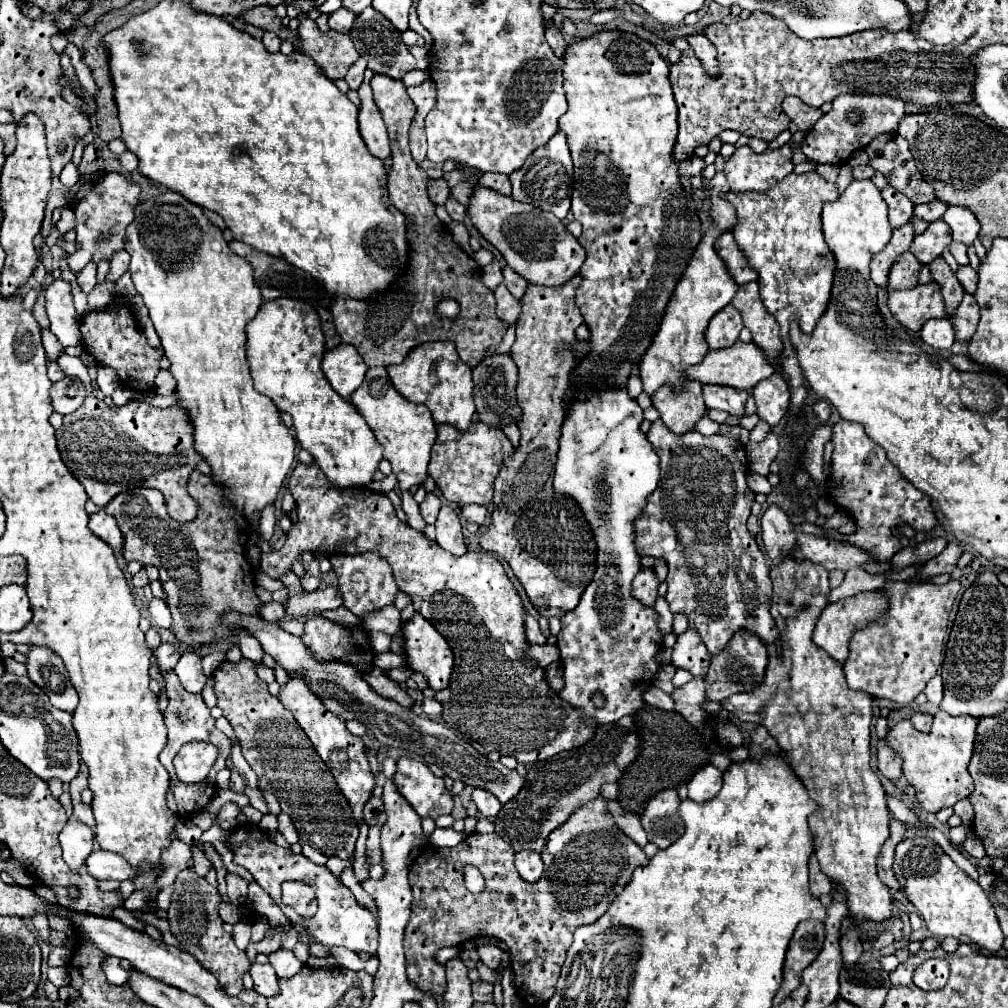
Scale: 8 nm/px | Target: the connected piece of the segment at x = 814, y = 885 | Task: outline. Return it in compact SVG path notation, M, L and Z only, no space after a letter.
M816 855L810 857L808 869L810 869L810 891L812 891L812 895L814 895L814 897L820 897L822 893L830 893L832 883L830 883L830 879L820 871L820 865L818 865Z

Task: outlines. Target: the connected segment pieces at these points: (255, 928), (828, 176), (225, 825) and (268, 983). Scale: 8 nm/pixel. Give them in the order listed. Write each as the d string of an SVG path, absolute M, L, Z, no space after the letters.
M260 919L260 921L256 921L254 924L252 924L251 942L257 943L262 940L269 929L270 924L267 920Z
M818 165L818 167L816 167L816 171L818 171L818 175L822 175L826 181L834 183L834 181L836 181L836 177L838 177L840 165Z
M226 803L220 811L218 811L218 825L222 829L232 829L236 827L236 817L240 813L240 807L236 803Z
M270 963L266 965L252 965L250 969L250 975L254 979L254 991L264 995L264 997L274 997L280 993L280 987L278 987L278 977L274 973L274 967Z

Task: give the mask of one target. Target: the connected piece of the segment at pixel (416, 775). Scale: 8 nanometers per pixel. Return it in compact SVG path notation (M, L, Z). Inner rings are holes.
M400 757L394 783L420 817L438 819L452 811L452 793L446 789L444 781L420 761Z

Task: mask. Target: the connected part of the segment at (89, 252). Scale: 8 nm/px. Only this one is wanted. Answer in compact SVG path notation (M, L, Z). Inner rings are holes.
M106 173L92 185L86 199L74 205L76 241L80 243L80 249L68 257L68 265L74 273L80 273L88 261L94 263L100 263L100 259L110 261L112 253L122 251L124 231L132 223L134 207L138 205L138 195L140 195L140 185L126 181L126 177L120 173Z

